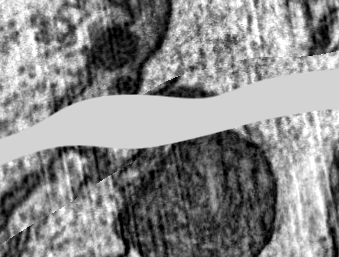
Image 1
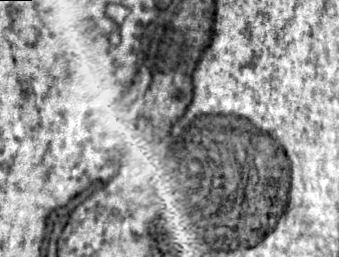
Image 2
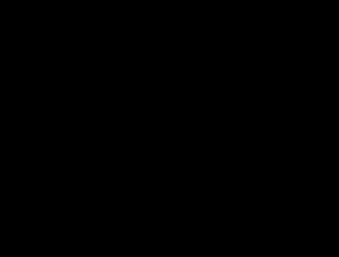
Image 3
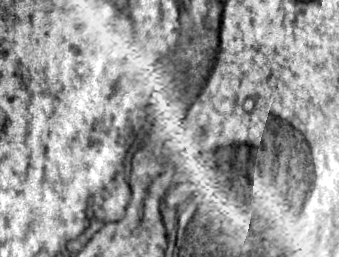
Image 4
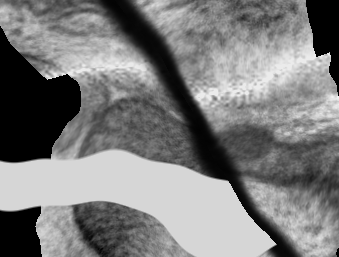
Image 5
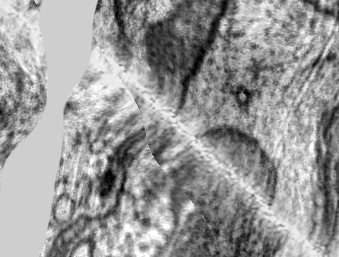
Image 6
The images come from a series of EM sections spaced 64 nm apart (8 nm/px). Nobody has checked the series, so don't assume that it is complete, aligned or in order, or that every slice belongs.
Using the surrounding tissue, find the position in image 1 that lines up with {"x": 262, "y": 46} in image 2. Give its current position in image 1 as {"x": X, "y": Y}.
{"x": 212, "y": 51}

